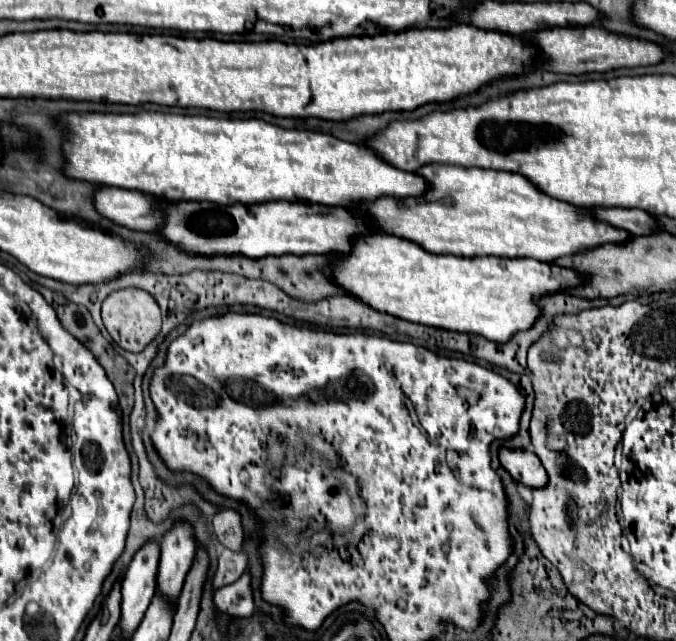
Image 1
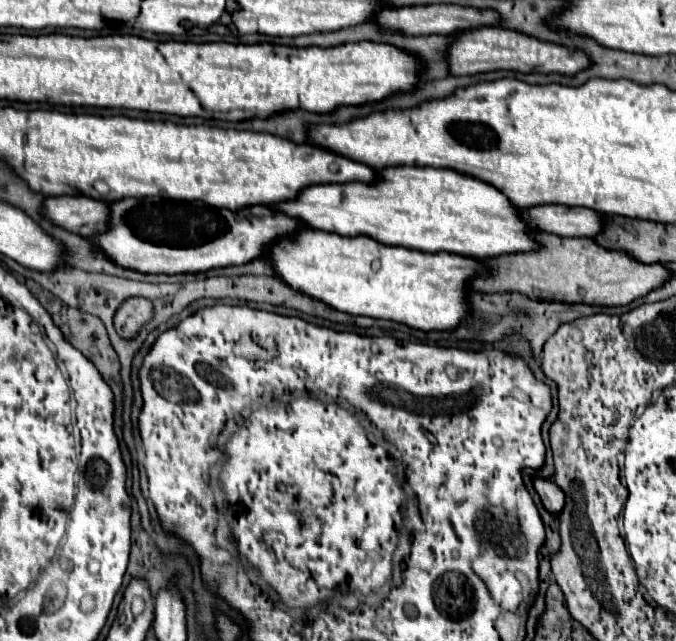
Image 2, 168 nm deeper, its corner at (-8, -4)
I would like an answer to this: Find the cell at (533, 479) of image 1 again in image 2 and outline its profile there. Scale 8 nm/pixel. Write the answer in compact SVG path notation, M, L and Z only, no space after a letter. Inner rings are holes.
M534 478L534 490L538 492L538 496L542 498L542 504L548 512L556 514L562 510L564 506L564 492L550 480L544 478Z

